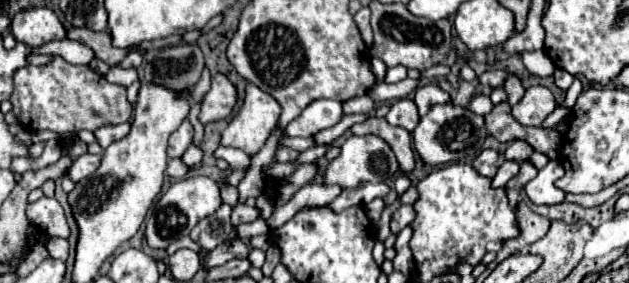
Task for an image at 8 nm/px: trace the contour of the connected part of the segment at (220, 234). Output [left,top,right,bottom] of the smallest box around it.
[190,202,232,250]

